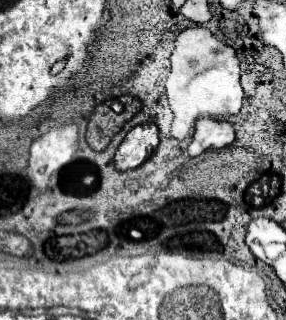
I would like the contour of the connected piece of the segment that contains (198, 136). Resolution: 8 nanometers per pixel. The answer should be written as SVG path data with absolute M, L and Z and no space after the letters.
M198 120L194 138L188 146L190 156L198 156L210 148L224 148L234 142L234 126L220 120Z

